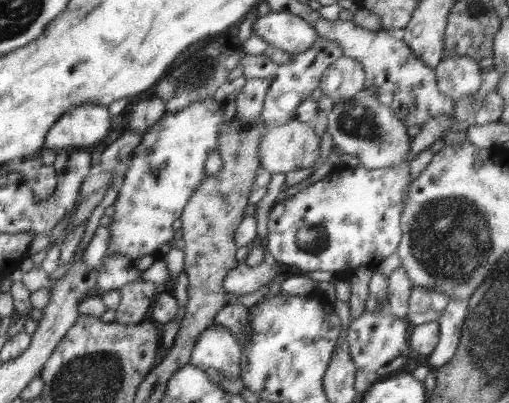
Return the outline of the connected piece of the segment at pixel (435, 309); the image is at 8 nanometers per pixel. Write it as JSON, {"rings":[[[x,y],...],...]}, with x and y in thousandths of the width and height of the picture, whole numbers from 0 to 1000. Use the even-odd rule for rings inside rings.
{"rings":[[[811,705],[804,737],[804,769],[798,794],[807,811],[861,797],[880,757],[882,737],[861,722]]]}

